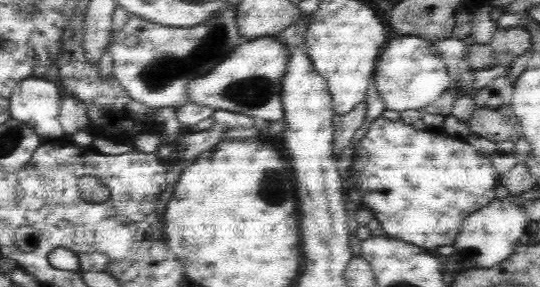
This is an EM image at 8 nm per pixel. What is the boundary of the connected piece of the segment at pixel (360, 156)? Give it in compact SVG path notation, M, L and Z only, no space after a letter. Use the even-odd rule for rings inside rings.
M379 117L371 122L366 129L358 136L354 141L356 148L353 154L353 164L351 167L357 169L357 174L353 180L353 187L359 189L362 193L361 205L366 205L376 218L381 223L381 228L385 235L391 238L399 238L399 240L405 240L405 242L411 242L411 244L422 247L424 250L430 250L439 248L443 245L453 245L456 240L462 226L462 222L469 215L485 208L489 202L495 199L495 188L497 187L497 178L499 174L493 167L492 159L484 156L471 145L467 140L459 142L459 140L453 140L449 136L441 136L441 134L431 134L431 132L423 132L423 130L415 130L413 126L407 126L401 120L392 122L385 117Z

